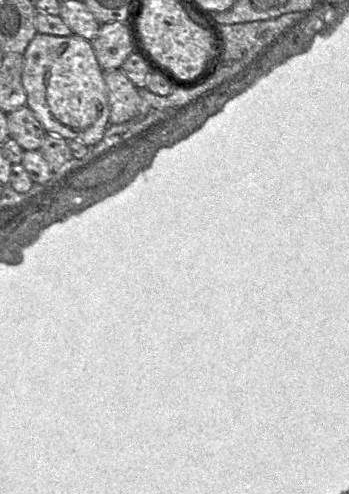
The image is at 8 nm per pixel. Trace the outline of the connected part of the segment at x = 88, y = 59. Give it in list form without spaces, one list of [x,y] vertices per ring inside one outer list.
[[[37,33],[24,52],[22,83],[28,106],[47,133],[93,146],[110,125],[104,70],[92,42],[82,36]]]

